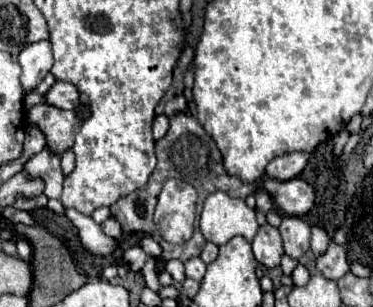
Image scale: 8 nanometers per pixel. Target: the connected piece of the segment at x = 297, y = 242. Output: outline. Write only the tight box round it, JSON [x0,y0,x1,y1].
[279,215,309,259]

